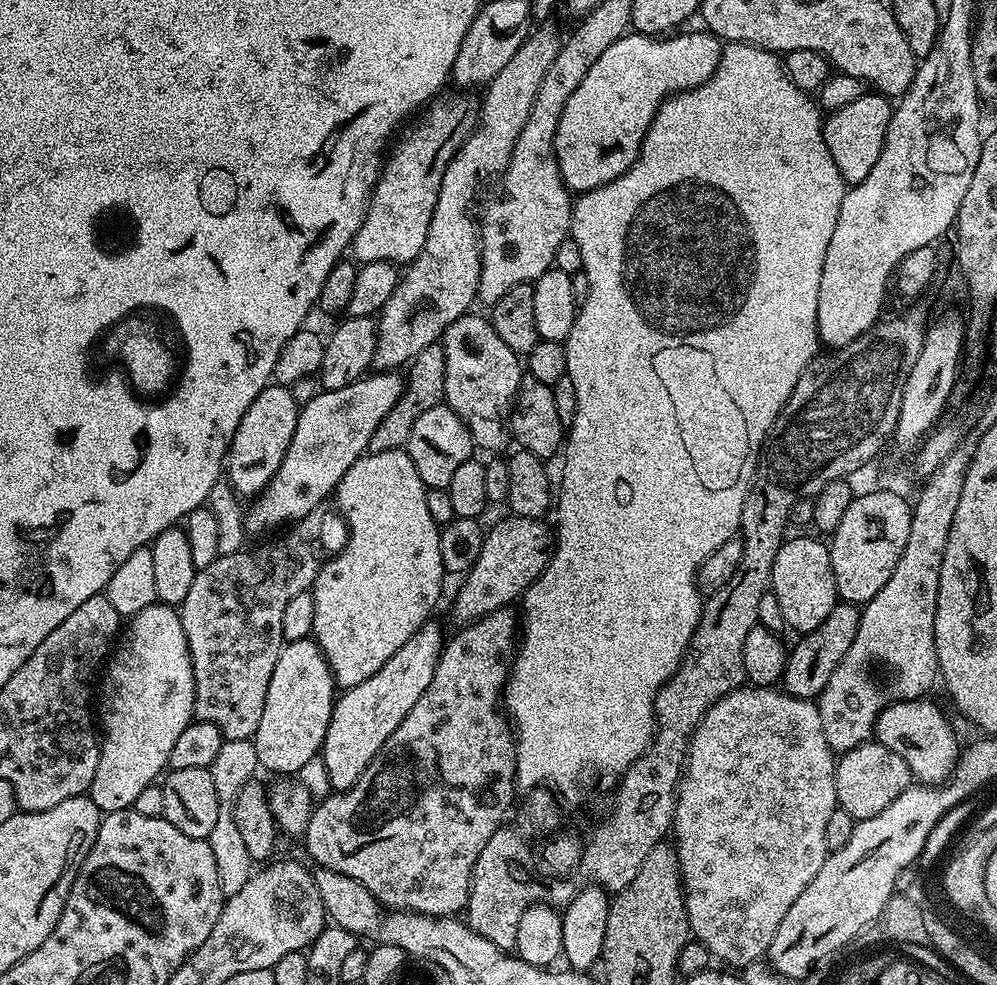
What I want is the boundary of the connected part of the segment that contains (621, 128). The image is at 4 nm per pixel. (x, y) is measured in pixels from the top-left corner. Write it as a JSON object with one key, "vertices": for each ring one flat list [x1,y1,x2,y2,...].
{"vertices":[[707,30,699,31,681,31,663,38,643,36,641,32,626,34,606,46,598,62,586,70,578,90,566,98,554,138,558,170,569,192,590,192,626,174,638,158,660,104,677,92,697,88,715,74,722,41]]}

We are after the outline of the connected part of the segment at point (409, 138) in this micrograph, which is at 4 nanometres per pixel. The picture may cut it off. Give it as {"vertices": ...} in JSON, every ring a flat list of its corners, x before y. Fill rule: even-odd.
{"vertices":[[456,95,460,96,435,97,415,119,399,129,396,149,394,144,381,167,376,188,368,200,368,213,350,245,351,255,360,264,390,262,407,266,422,250,444,171,474,127,474,112,468,109,464,97,467,95]]}

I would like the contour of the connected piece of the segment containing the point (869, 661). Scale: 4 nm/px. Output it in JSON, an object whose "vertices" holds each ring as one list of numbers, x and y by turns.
{"vertices":[[965,435,959,446,954,450,954,454,950,454,950,458,946,458,946,462,942,462,942,466,938,466,938,470,934,470,934,474,930,474,923,481,924,484,917,494,916,500,912,504,912,521,910,522,910,538,906,542,906,550,902,550,902,558,898,558,898,562,894,566,894,570,890,574,890,582,886,582,886,586,882,586,882,590,878,590,878,594,874,594,874,598,868,604,863,605,860,613,860,621,858,622,858,634,854,634,854,643,850,646,850,650,846,650,846,658,842,658,842,662,838,662,838,667,834,670,834,674,830,674,830,682,826,682,826,686,822,690,822,694,818,698,818,707,822,714,822,731,826,733,826,742,832,747,833,753,843,754,854,750,854,746,862,746,869,743,873,739,873,728,876,724,879,714,885,707,893,701,900,700,919,700,929,695,935,684,941,679,940,667,938,666,938,650,934,646,934,614,938,606,938,578,940,577,940,567,942,566,942,558,946,554,946,538,950,538,950,525,954,522,954,513,958,511,958,502,962,498,962,486,964,479,968,473,968,467,972,461,972,450,976,447,977,437,975,435]]}

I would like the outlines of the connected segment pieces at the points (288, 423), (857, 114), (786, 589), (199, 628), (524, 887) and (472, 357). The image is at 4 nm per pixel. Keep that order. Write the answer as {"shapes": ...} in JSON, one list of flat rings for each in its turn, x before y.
{"shapes":[[[284,386,266,387,254,402,250,402,250,410,242,414,242,422,238,422,238,430,234,430,226,457,226,479,241,497,255,497,263,492,270,478,274,478,278,466,282,466,282,458,286,458,290,438,294,438,299,413,300,408]],[[865,94,842,106,837,112,827,113,822,124,826,146,830,150,830,158,834,158,834,166,838,166,838,174,842,174,845,185,862,182,866,174,874,170,874,162,878,162,882,154,893,107,893,101,883,94]],[[812,536,785,539,778,554,774,554,770,581,770,590,778,598,778,607,782,610,785,625,789,629,797,628,800,634,814,630,814,626,820,625,826,614,830,614,830,610,838,603,828,544]],[[321,506,310,510,310,514,306,514,301,520,295,521,285,532,288,533,281,540,274,541,273,544,264,544,261,548,254,549,253,552,241,550,231,552,225,556,221,555,214,562,210,562,210,566,199,569,194,582,190,582,190,591,186,593,186,598,178,606,182,630,186,630,186,642,188,643,190,662,194,670,195,719,202,724,218,726,218,730,224,735,225,740,252,740,255,737,258,730,258,722,262,719,262,706,266,706,266,690,270,690,270,674,274,674,274,662,278,662,278,654,286,643,282,634,282,613,286,610,286,602,290,602,290,598,294,598,294,594,302,594,309,591,313,582,318,578,321,566,327,560,332,559,333,556,338,555,348,541,348,523,346,523,339,511,332,506]],[[502,826,494,834,490,834,490,842,478,854,478,862,474,862,474,874,470,878,466,923,482,938,494,942,502,950,515,949,515,934,518,922,524,911,535,904,563,906,572,899,574,885,568,878,560,878,551,888,536,877,538,860,532,857,532,848,528,840,520,832,509,826]],[[475,314,458,318,442,337,446,354,446,386,443,403,462,418,470,430,472,443,477,449,485,448,488,454,500,454,510,444,512,406,522,379,522,360,494,330,491,319]]]}

